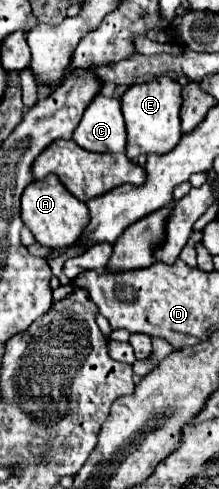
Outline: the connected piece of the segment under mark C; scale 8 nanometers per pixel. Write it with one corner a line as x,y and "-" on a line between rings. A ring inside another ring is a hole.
98,94
74,130
74,142
88,152
124,152
126,128
120,102

